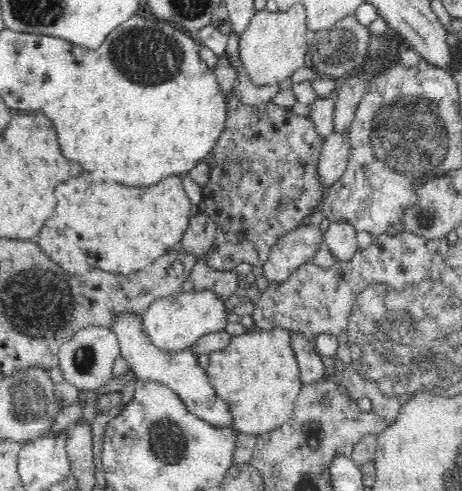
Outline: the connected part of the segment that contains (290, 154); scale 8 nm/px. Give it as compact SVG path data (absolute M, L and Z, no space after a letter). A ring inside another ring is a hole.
M219 56L219 61L213 71L220 88L226 92L228 107L225 129L216 141L212 152L204 158L211 168L211 178L208 182L210 188L207 185L206 188L203 188L201 207L215 222L217 249L209 254L207 264L211 264L218 271L228 271L234 269L241 262L263 265L276 241L298 225L305 224L308 216L320 207L320 202L326 192L326 184L319 168L319 156L325 137L317 131L309 116L294 115L289 113L286 108L274 106L272 102L262 106L238 103L238 99L229 94L230 86L234 84L236 75L234 75L232 67L228 65L226 57ZM282 196L291 197L291 206L284 207L282 211L274 211L273 202ZM248 224L255 228L255 235L252 235L251 239L243 246L232 246L232 236L236 234L236 230L248 228Z

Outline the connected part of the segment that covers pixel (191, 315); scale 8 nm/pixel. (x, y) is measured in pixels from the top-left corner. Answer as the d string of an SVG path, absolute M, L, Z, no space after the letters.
M180 289L177 293L170 294L162 299L156 300L152 303L148 310L144 313L144 326L146 332L150 335L152 342L158 347L164 350L182 350L190 347L197 338L202 335L210 333L217 333L224 331L224 328L228 326L228 310L226 307L230 307L228 303L224 302L219 295L219 292L215 290L183 290Z

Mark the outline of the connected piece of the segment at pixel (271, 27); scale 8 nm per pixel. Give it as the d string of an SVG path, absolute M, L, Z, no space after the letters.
M294 2L285 10L269 12L266 9L256 11L248 32L239 40L239 51L246 72L254 84L276 85L289 79L296 70L309 63L309 44L307 10L301 2Z

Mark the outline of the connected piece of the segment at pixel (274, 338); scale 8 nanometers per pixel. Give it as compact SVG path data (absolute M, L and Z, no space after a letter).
M280 327L247 331L232 336L223 349L208 355L206 371L212 387L229 407L239 433L256 436L278 433L292 419L295 401L303 388L291 333Z

